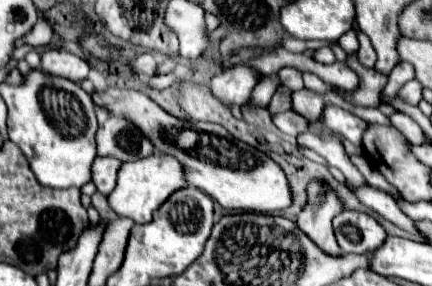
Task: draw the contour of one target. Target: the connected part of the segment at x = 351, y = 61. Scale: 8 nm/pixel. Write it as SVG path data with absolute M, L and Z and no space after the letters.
M350 53L346 57L346 65L356 71L360 83L354 91L344 91L340 87L332 87L332 91L342 97L346 103L350 105L356 105L356 107L374 107L378 109L380 107L380 101L382 101L382 89L386 87L388 83L388 77L380 71L376 71L374 67L368 69L364 67L360 61L358 61L358 53Z

